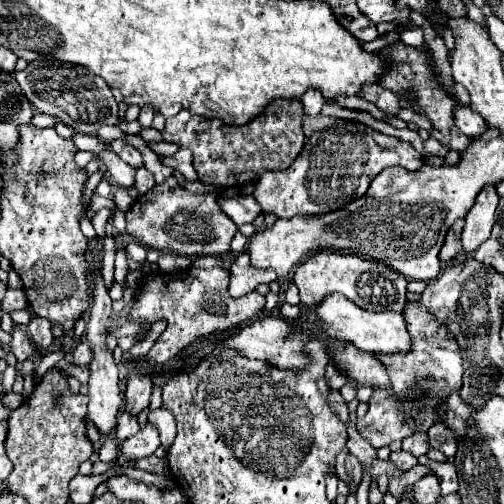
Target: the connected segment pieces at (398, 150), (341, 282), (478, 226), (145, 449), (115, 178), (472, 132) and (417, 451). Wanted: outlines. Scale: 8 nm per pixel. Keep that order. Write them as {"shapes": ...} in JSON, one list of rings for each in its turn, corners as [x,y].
{"shapes":[[[[318,116],[306,118],[302,128],[306,132],[306,144],[300,156],[286,172],[266,172],[252,192],[262,210],[274,212],[278,218],[292,218],[298,214],[324,214],[344,208],[348,202],[362,198],[370,182],[384,168],[402,166],[408,170],[418,170],[424,166],[424,156],[420,156],[412,144],[394,136],[386,136],[358,122]]],[[[316,252],[294,272],[294,284],[300,290],[300,300],[304,306],[318,306],[326,296],[340,292],[354,304],[370,312],[394,310],[402,312],[406,306],[406,284],[408,280],[398,272],[390,270],[378,260],[362,260],[352,254],[334,254],[334,252]]],[[[484,188],[476,204],[470,208],[466,214],[466,226],[462,230],[462,250],[464,252],[474,252],[482,242],[490,238],[490,230],[494,226],[494,210],[498,204],[498,194],[496,188]]],[[[146,424],[138,434],[130,436],[120,444],[120,456],[128,462],[134,462],[138,458],[154,454],[158,446],[160,446],[158,430],[152,424]]],[[[102,150],[100,154],[96,154],[96,158],[102,162],[104,170],[112,176],[110,180],[114,184],[118,184],[122,188],[130,188],[134,184],[134,168],[130,168],[126,162],[122,162],[116,152]]],[[[458,106],[456,110],[454,110],[454,122],[456,122],[456,126],[466,134],[466,136],[482,136],[486,130],[488,130],[488,126],[486,126],[486,122],[474,112],[474,110],[470,110],[470,108],[466,108],[466,106]]],[[[414,432],[414,434],[410,434],[410,436],[406,436],[402,440],[402,450],[408,450],[416,458],[422,456],[422,454],[426,454],[428,448],[430,448],[428,446],[428,436],[424,432]]]]}

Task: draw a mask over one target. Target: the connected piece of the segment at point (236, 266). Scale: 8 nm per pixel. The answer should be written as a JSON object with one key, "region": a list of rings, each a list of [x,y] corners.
{"region":[[[240,252],[238,258],[234,260],[234,264],[230,266],[230,284],[228,284],[228,292],[232,298],[240,298],[252,290],[256,290],[256,286],[260,282],[270,284],[272,280],[276,280],[274,272],[266,272],[266,270],[258,270],[258,268],[250,268],[248,256],[246,252]]]}

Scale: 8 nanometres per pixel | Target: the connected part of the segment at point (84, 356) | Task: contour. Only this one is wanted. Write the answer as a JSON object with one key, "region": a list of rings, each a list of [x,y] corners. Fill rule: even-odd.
{"region":[[[80,342],[73,351],[74,364],[89,364],[90,363],[90,350],[86,342]]]}

